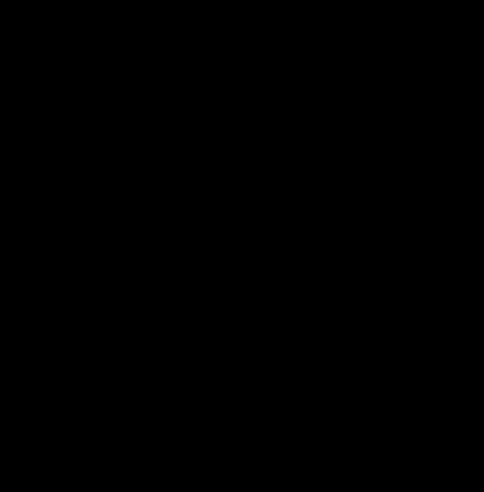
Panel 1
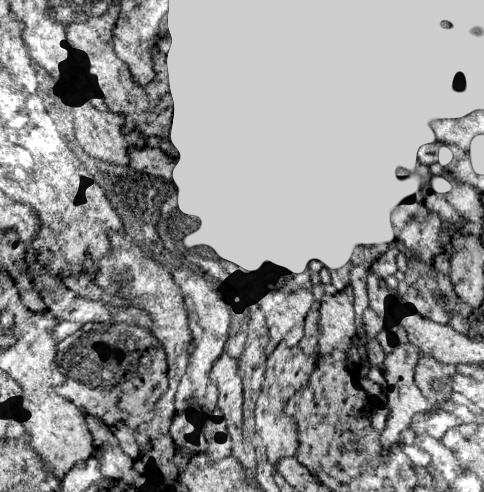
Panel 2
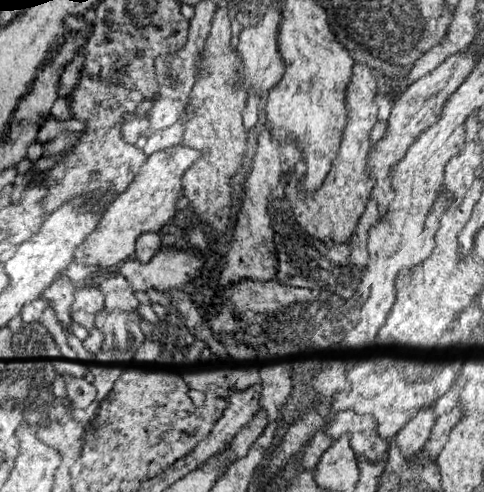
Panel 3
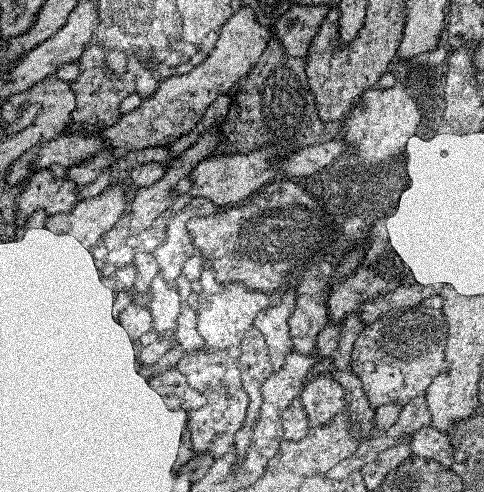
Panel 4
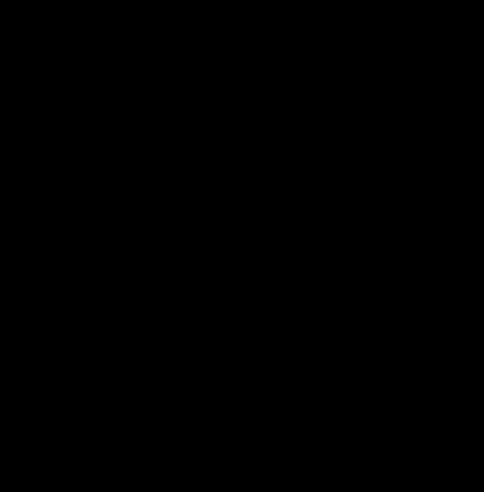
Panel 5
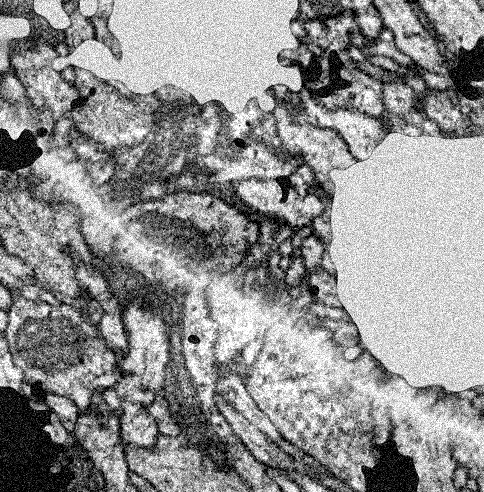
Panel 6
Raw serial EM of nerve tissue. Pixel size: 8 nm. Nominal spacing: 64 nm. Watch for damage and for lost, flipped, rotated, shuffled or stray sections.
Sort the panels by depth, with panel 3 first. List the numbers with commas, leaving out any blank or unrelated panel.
3, 6, 2, 4

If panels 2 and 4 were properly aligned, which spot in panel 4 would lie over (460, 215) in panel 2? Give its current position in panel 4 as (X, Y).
(32, 214)

